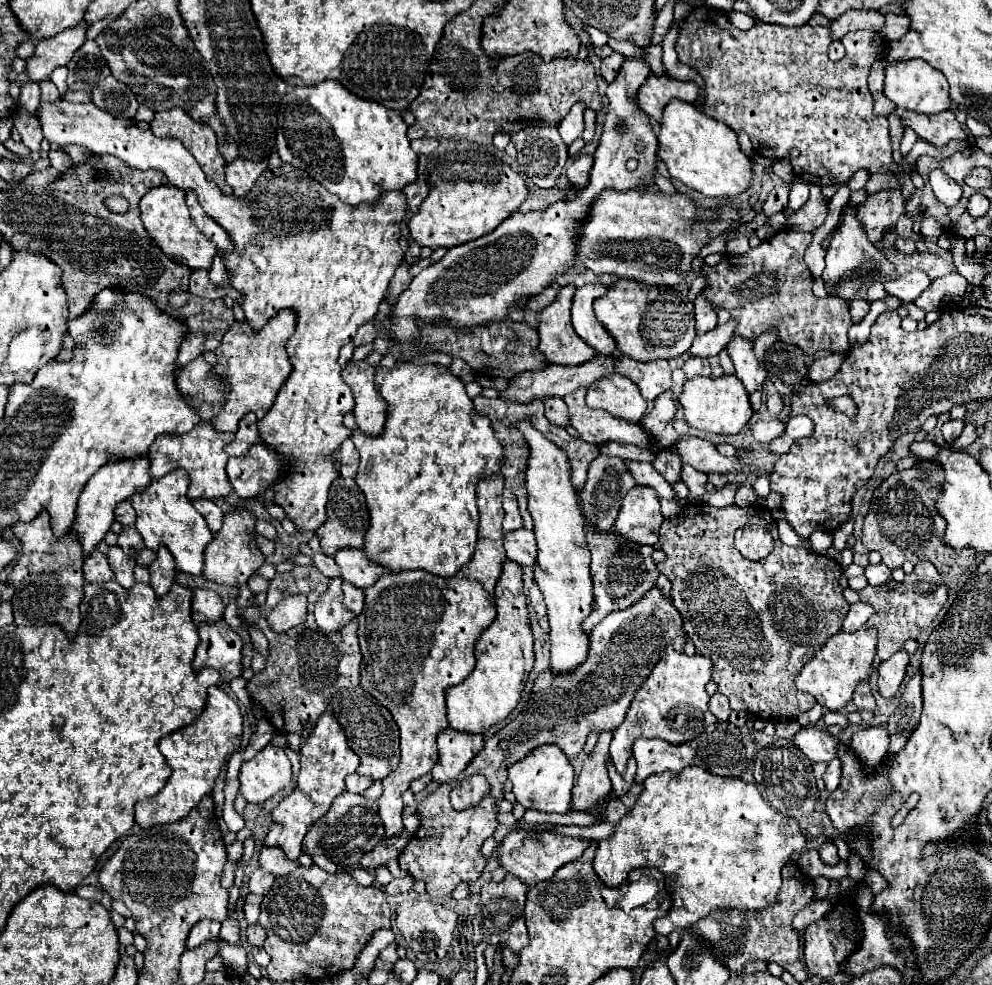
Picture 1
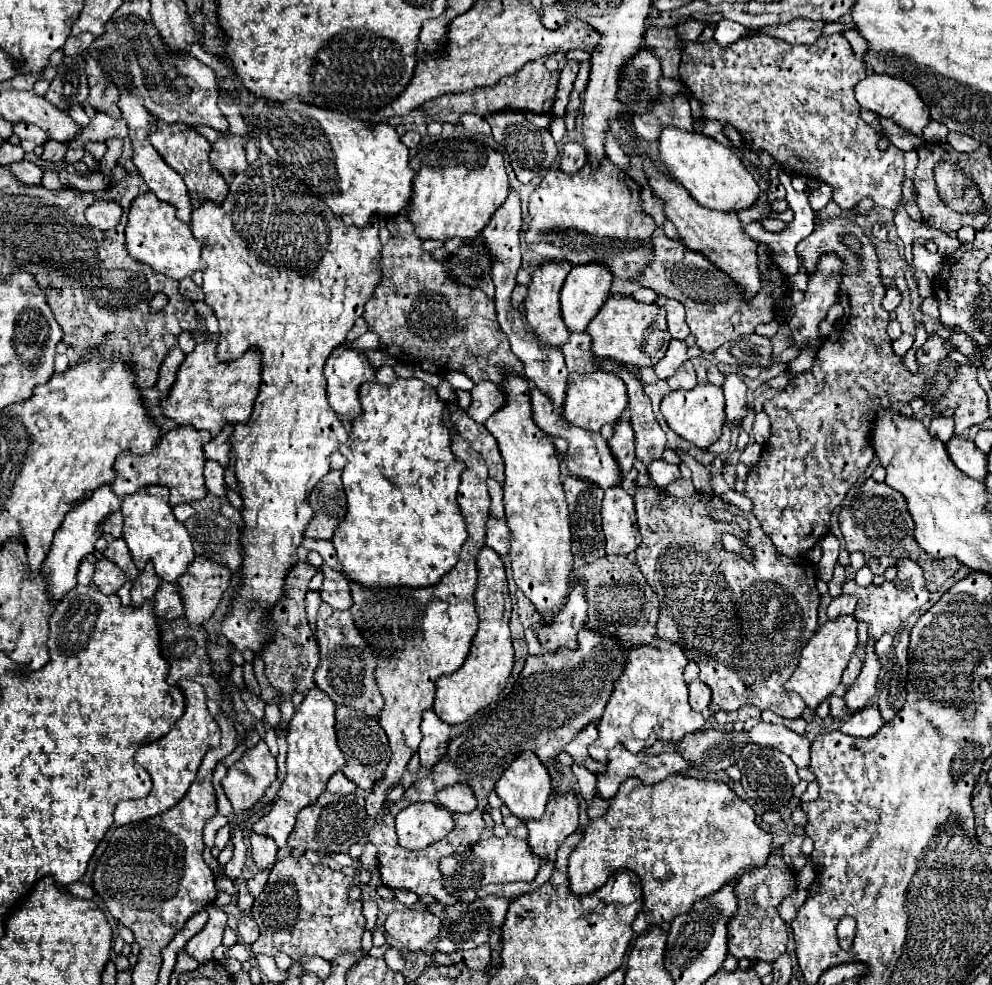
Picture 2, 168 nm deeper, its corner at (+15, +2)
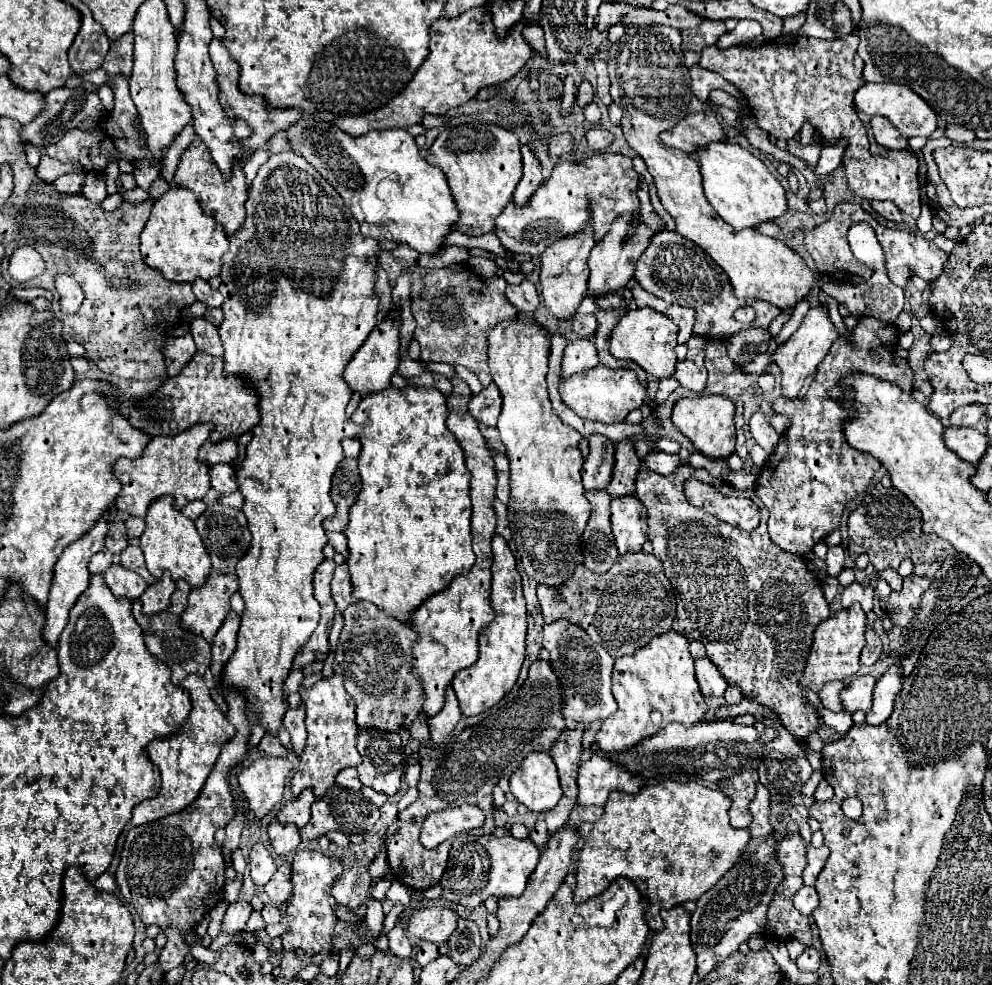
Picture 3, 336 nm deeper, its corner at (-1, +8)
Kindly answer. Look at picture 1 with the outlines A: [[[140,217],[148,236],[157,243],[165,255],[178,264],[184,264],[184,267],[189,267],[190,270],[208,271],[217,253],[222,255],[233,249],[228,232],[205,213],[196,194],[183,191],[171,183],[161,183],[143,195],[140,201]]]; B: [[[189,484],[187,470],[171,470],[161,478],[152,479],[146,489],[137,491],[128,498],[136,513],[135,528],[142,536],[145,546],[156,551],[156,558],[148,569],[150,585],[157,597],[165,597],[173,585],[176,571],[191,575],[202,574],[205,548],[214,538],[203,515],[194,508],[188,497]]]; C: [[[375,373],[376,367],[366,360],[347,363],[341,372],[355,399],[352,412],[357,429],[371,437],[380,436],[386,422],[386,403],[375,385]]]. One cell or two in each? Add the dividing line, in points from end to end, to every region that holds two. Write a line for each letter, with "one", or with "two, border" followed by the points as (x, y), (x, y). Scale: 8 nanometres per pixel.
A: two, border (186, 191), (185, 203), (194, 225), (214, 243), (218, 252)
B: two, border (156, 550), (162, 544), (172, 555), (176, 570)
C: one

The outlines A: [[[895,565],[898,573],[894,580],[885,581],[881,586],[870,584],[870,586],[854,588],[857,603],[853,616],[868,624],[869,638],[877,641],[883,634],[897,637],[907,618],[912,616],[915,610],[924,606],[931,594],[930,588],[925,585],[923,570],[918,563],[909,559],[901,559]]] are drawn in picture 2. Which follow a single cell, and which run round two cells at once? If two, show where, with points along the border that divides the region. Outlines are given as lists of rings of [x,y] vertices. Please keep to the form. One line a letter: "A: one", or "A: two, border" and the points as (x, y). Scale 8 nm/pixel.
A: one

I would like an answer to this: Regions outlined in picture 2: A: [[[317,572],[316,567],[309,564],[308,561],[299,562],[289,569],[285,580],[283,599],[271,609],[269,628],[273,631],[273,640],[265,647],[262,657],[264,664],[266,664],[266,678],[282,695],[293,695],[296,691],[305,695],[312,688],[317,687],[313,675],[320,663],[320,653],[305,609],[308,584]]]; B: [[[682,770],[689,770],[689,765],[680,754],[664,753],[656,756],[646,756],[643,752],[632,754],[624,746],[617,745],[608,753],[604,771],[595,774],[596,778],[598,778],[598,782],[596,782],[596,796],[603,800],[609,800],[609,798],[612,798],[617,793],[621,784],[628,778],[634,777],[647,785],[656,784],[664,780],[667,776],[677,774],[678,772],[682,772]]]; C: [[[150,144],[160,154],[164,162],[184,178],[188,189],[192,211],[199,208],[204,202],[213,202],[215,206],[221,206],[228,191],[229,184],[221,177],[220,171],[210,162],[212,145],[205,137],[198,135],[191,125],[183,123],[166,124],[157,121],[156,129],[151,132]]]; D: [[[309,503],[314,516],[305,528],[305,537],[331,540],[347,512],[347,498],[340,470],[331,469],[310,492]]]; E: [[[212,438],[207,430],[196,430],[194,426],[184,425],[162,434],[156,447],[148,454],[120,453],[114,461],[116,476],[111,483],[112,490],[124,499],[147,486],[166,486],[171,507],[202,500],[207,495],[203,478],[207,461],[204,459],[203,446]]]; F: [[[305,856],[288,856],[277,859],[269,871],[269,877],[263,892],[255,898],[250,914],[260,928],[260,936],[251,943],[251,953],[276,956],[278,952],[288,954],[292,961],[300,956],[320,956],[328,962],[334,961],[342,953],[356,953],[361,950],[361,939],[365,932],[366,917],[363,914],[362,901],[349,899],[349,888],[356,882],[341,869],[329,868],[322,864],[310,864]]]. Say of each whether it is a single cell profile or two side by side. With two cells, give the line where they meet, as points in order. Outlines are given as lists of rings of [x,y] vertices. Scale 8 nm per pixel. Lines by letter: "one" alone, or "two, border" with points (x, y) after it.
A: one
B: one
C: one
D: one
E: one
F: one

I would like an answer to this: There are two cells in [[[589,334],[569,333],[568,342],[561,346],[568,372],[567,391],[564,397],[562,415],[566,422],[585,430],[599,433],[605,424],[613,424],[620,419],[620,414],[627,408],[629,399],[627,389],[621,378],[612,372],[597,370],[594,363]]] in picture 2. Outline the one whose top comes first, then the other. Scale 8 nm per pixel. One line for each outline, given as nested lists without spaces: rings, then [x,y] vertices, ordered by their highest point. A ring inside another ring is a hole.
[[[586,331],[569,333],[568,342],[561,346],[568,372],[583,374],[597,371],[594,363],[597,356],[593,354],[591,345]]]
[[[597,370],[589,373],[570,373],[564,397],[562,415],[566,422],[599,433],[605,424],[613,424],[627,408],[627,389],[621,378],[612,372]]]

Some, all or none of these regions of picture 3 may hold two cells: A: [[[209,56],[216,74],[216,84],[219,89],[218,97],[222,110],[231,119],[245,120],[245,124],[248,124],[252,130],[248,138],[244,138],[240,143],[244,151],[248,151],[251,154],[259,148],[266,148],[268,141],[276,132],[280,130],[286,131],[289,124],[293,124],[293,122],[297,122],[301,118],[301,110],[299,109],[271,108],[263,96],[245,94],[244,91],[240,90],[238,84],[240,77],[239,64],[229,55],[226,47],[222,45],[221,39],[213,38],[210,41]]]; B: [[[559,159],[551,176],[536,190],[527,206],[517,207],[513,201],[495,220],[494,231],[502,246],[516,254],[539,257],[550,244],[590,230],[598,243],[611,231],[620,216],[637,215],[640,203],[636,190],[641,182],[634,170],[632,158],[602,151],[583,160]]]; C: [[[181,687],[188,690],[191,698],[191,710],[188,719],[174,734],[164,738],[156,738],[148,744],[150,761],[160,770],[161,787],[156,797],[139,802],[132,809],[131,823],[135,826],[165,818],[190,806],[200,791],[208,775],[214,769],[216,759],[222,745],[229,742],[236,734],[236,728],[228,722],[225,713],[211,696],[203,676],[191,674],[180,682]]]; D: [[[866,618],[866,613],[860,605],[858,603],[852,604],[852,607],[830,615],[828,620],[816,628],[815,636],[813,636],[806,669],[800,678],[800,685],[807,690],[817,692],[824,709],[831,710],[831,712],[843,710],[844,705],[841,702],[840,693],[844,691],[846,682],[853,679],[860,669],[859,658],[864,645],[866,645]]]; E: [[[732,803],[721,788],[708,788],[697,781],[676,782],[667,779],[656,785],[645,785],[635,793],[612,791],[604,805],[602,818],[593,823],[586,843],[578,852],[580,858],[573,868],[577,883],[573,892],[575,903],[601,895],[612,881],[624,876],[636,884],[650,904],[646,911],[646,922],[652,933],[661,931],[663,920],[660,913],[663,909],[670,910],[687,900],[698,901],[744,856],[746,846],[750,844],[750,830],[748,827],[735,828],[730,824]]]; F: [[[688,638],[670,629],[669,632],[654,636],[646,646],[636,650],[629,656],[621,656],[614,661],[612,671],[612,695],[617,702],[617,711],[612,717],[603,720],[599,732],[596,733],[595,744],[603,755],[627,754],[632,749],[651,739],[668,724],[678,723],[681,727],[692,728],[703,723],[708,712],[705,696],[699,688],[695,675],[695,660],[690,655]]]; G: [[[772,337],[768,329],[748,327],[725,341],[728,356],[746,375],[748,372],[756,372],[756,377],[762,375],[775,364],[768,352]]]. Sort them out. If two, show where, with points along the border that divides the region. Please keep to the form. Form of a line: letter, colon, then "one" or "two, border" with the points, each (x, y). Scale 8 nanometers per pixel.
A: one
B: one
C: one
D: two, border (845, 682), (834, 679), (828, 682), (818, 693)
E: one
F: one
G: two, border (767, 352), (759, 353), (753, 360), (740, 366)

